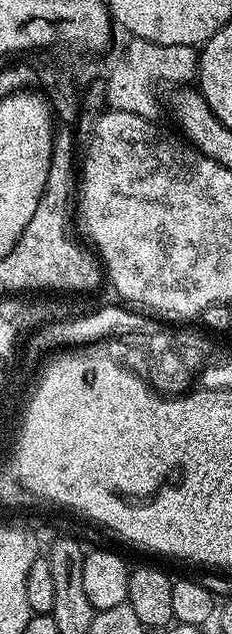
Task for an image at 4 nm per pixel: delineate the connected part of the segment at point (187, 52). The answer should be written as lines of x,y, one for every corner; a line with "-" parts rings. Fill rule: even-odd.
132,38
125,48
122,56
115,62
109,76
105,77
105,105
120,112
131,112
134,115
155,121
160,112
160,92
161,84
178,84
177,86
188,84
199,75
200,53
195,46
184,44
154,44
153,41

